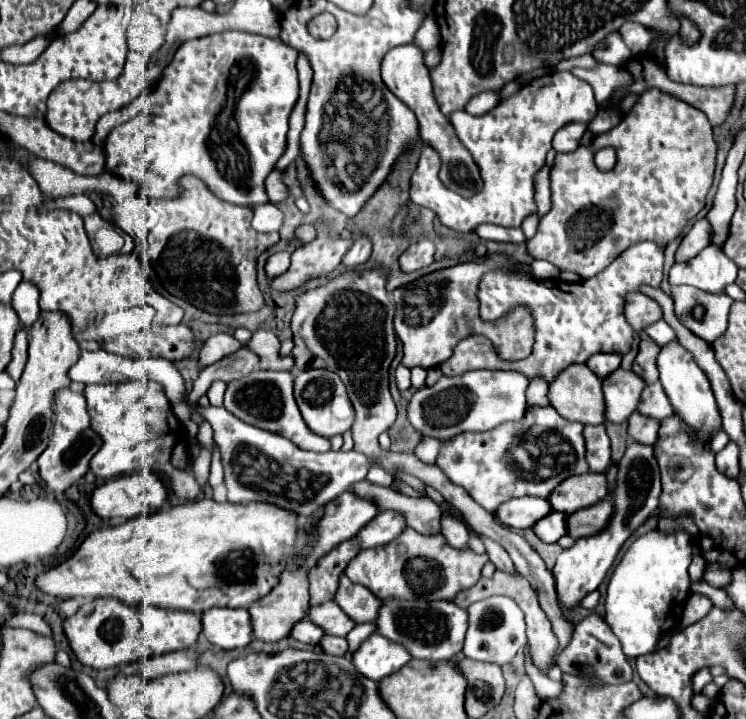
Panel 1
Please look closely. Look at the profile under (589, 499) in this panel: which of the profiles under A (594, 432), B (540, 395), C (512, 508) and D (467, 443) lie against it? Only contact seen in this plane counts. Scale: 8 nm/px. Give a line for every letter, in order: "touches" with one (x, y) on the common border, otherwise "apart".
A: touches (597, 472)
B: apart
C: touches (550, 504)
D: touches (566, 478)

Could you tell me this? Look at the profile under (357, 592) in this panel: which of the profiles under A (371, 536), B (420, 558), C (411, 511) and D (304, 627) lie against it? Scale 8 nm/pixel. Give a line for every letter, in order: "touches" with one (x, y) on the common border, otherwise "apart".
A: apart
B: touches (363, 586)
C: apart
D: apart

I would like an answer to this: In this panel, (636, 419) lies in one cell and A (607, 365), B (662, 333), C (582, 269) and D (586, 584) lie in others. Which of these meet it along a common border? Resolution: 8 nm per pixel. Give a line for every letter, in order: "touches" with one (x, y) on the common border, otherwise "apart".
A: apart
B: apart
C: apart
D: touches (641, 443)

